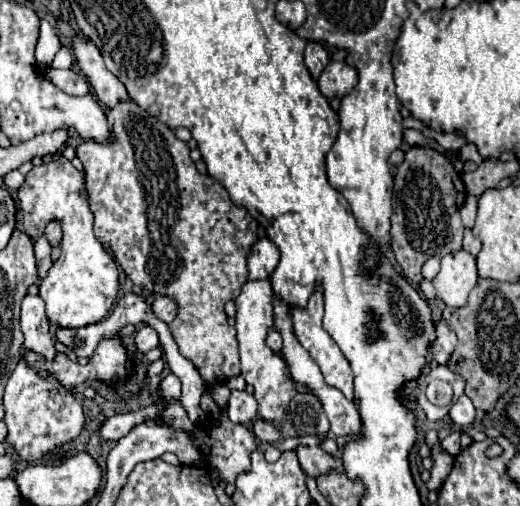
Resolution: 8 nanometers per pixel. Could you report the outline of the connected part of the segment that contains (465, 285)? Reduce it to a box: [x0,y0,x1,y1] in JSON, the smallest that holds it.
[433,250,477,308]

